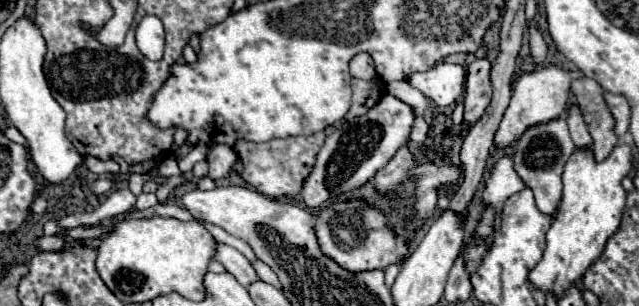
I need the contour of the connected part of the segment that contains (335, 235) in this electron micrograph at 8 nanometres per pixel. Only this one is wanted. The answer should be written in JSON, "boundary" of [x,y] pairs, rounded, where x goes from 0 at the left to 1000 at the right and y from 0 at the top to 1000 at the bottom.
{"boundary":[[[568,654],[512,667],[496,712],[493,771],[502,824],[552,895],[574,882],[603,882],[609,863],[624,863],[637,830],[637,784],[606,745],[606,712],[571,667]]]}

